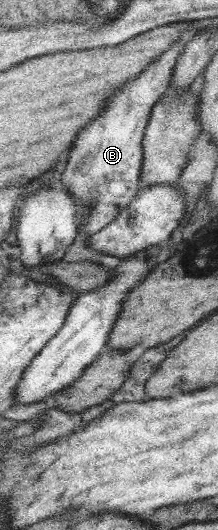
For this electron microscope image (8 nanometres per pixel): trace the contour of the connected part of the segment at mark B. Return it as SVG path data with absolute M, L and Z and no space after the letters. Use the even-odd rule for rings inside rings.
M180 41L158 57L140 76L128 81L109 100L107 107L86 128L82 129L69 153L61 183L76 198L82 210L84 204L94 206L91 219L83 226L85 232L96 234L114 222L133 202L142 188L143 140L156 103L172 87L175 66L186 52Z

